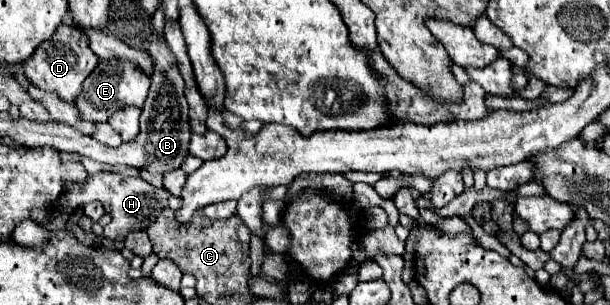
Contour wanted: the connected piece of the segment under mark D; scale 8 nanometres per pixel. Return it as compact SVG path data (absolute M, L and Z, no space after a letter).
M61 24L55 34L45 40L35 54L25 62L25 76L27 80L45 90L45 92L55 92L61 100L65 102L75 102L75 98L79 96L85 78L93 72L93 68L97 66L99 58L89 50L89 44L85 42L85 36L81 32L77 32L71 26Z

